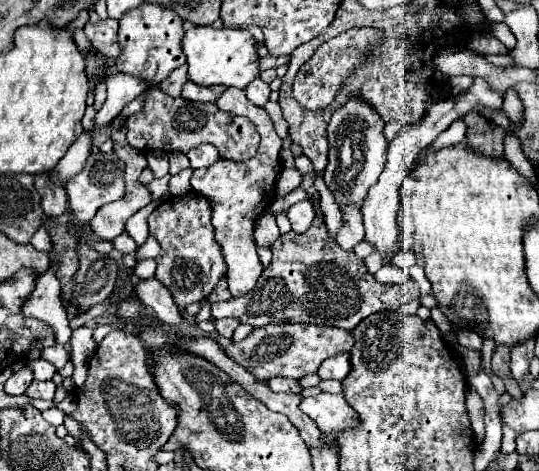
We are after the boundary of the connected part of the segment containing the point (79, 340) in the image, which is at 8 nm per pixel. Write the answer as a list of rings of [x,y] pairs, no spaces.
[[[82,326],[82,328],[76,328],[72,332],[72,338],[70,338],[70,346],[72,346],[72,364],[74,364],[74,380],[75,387],[82,388],[87,378],[88,362],[90,358],[94,356],[94,350],[96,350],[96,342],[92,338],[92,330]]]

